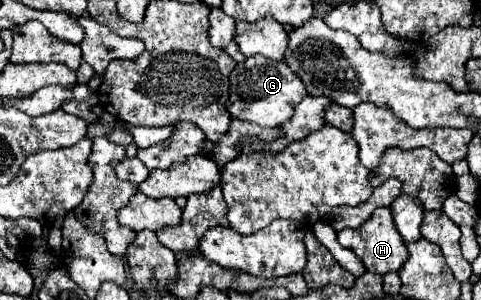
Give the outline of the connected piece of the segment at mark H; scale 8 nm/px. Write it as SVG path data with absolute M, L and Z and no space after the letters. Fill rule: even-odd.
M389 207L375 209L373 215L369 217L369 221L365 221L365 225L361 225L359 229L343 229L343 231L339 231L337 239L341 241L341 245L345 245L347 249L353 249L353 253L357 257L361 257L367 271L377 273L377 275L395 273L405 263L405 259L409 257L407 247L405 247L403 239L399 237L397 229L393 225L393 217L391 217Z

